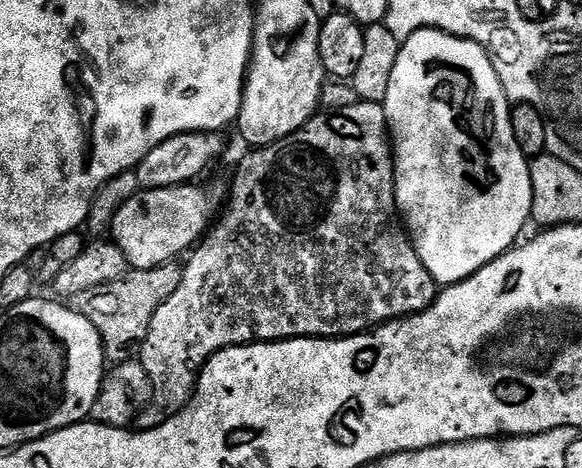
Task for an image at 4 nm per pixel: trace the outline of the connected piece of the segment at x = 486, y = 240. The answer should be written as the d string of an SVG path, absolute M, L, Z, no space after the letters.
M419 28L410 38L400 43L397 66L393 66L393 78L389 78L387 99L382 101L382 106L387 115L389 139L393 145L395 157L395 201L399 207L400 217L415 244L425 270L429 270L436 285L455 284L458 280L472 276L474 272L481 270L481 266L493 262L502 252L512 247L524 235L522 234L523 223L527 224L532 219L531 203L534 200L534 194L530 180L531 166L513 134L512 101L507 99L490 52L476 41L464 39L462 36L452 36L451 33L443 32L440 28Z

